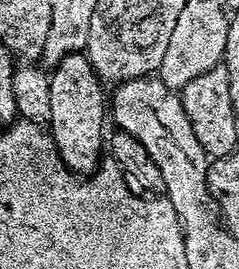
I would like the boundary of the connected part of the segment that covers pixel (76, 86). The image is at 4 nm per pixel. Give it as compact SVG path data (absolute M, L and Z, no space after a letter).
M83 52L79 53L67 53L63 59L54 66L51 70L48 86L50 87L50 119L47 123L47 128L50 130L52 138L54 139L54 147L58 151L58 155L62 159L62 163L67 167L69 171L77 175L87 175L90 173L95 173L101 160L102 154L100 152L105 152L106 149L106 133L104 137L104 117L106 121L106 93L104 93L100 88L102 88L102 83L100 79L96 76L96 72L92 69L92 64L88 62L87 56Z

